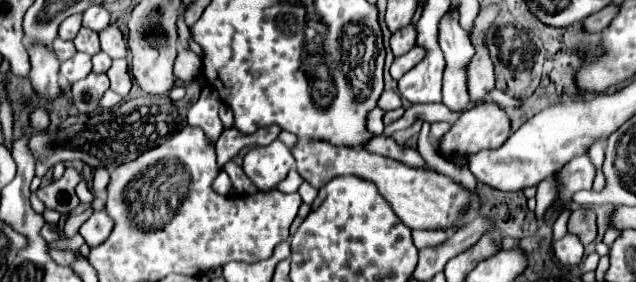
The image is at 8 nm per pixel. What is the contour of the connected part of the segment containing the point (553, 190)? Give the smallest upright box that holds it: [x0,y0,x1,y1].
[535,178,559,222]

